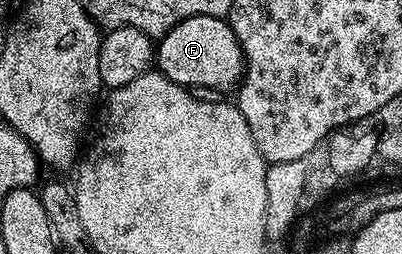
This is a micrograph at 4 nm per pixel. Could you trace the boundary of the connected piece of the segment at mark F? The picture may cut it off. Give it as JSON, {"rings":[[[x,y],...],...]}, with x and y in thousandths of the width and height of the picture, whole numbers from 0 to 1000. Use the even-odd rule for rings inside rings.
{"rings":[[[480,63],[458,71],[391,161],[388,268],[440,331],[517,339],[560,366],[600,319],[607,224],[587,134],[555,67]]]}

